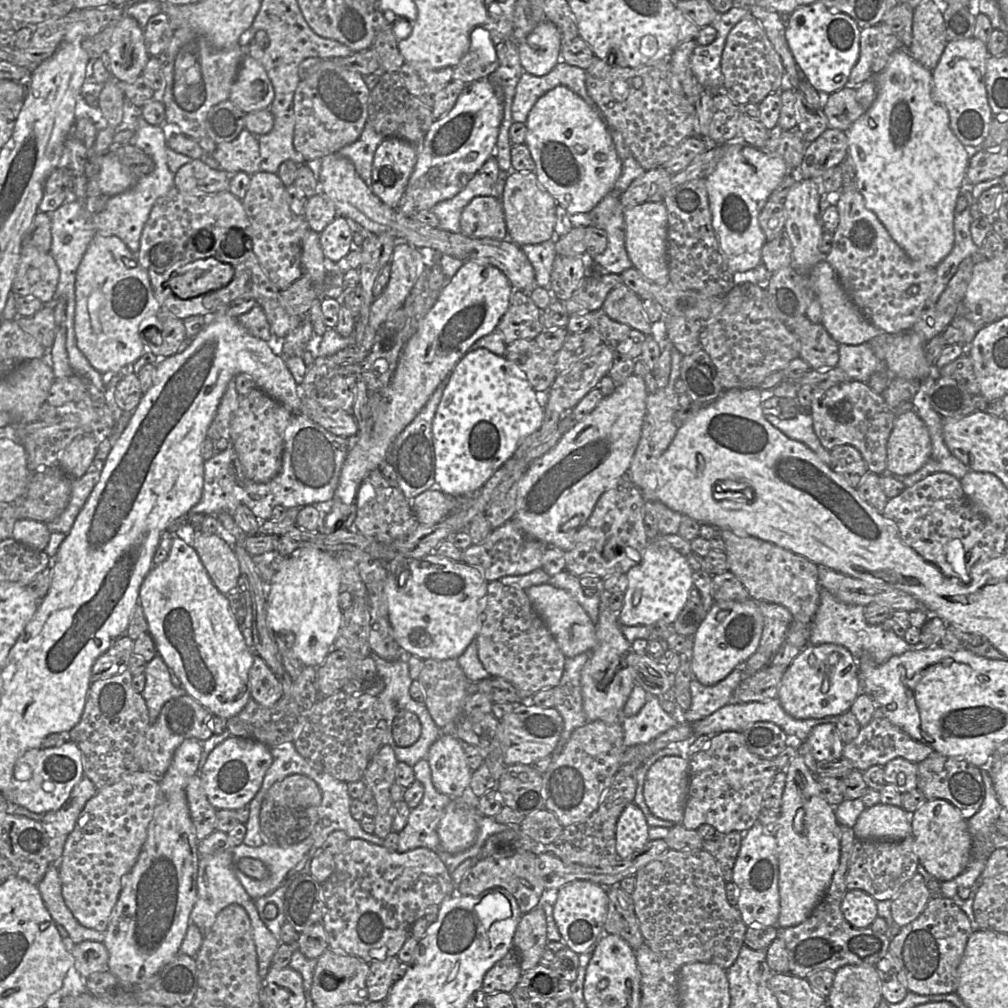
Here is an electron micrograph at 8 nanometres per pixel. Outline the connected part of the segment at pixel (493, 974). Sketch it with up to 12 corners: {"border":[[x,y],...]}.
{"border":[[511,948],[486,972],[480,989],[487,995],[511,993],[522,974]]}

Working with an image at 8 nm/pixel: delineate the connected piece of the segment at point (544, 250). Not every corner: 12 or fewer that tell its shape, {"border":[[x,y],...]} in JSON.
{"border":[[555,239],[519,247],[534,268],[535,286],[550,290]]}

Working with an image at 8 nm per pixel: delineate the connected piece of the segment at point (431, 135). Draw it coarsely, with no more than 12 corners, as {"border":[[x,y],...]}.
{"border":[[487,77],[416,146],[416,212],[454,197],[494,155],[502,90]]}

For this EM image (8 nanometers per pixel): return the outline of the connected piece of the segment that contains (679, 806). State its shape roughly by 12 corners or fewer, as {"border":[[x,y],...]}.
{"border":[[666,756],[648,770],[654,816],[681,824],[688,760]]}

